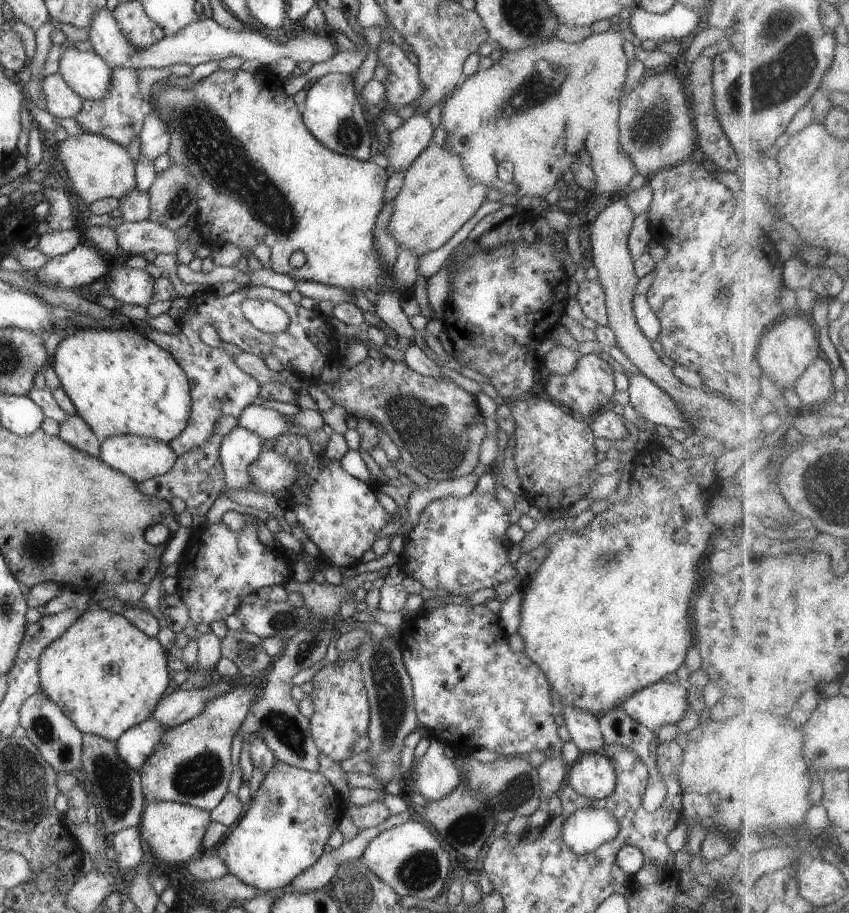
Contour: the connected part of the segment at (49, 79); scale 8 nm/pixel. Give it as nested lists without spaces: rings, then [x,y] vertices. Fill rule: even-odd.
[[[60,73],[48,75],[42,83],[45,109],[54,118],[72,118],[82,110],[81,96],[66,84]]]

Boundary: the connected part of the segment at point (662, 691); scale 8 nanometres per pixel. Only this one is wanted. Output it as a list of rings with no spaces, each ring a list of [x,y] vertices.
[[[662,680],[634,692],[619,708],[638,724],[658,732],[666,724],[680,722],[687,712],[688,692],[683,682]]]

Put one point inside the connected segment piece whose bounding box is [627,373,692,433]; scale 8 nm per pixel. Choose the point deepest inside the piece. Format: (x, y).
(655, 406)

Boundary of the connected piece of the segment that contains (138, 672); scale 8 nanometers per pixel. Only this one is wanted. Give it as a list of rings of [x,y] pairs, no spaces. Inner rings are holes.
[[[91,605],[78,620],[50,643],[38,660],[41,691],[83,732],[117,741],[129,728],[142,724],[162,696],[173,688],[174,662],[156,637],[149,638],[123,615]]]

